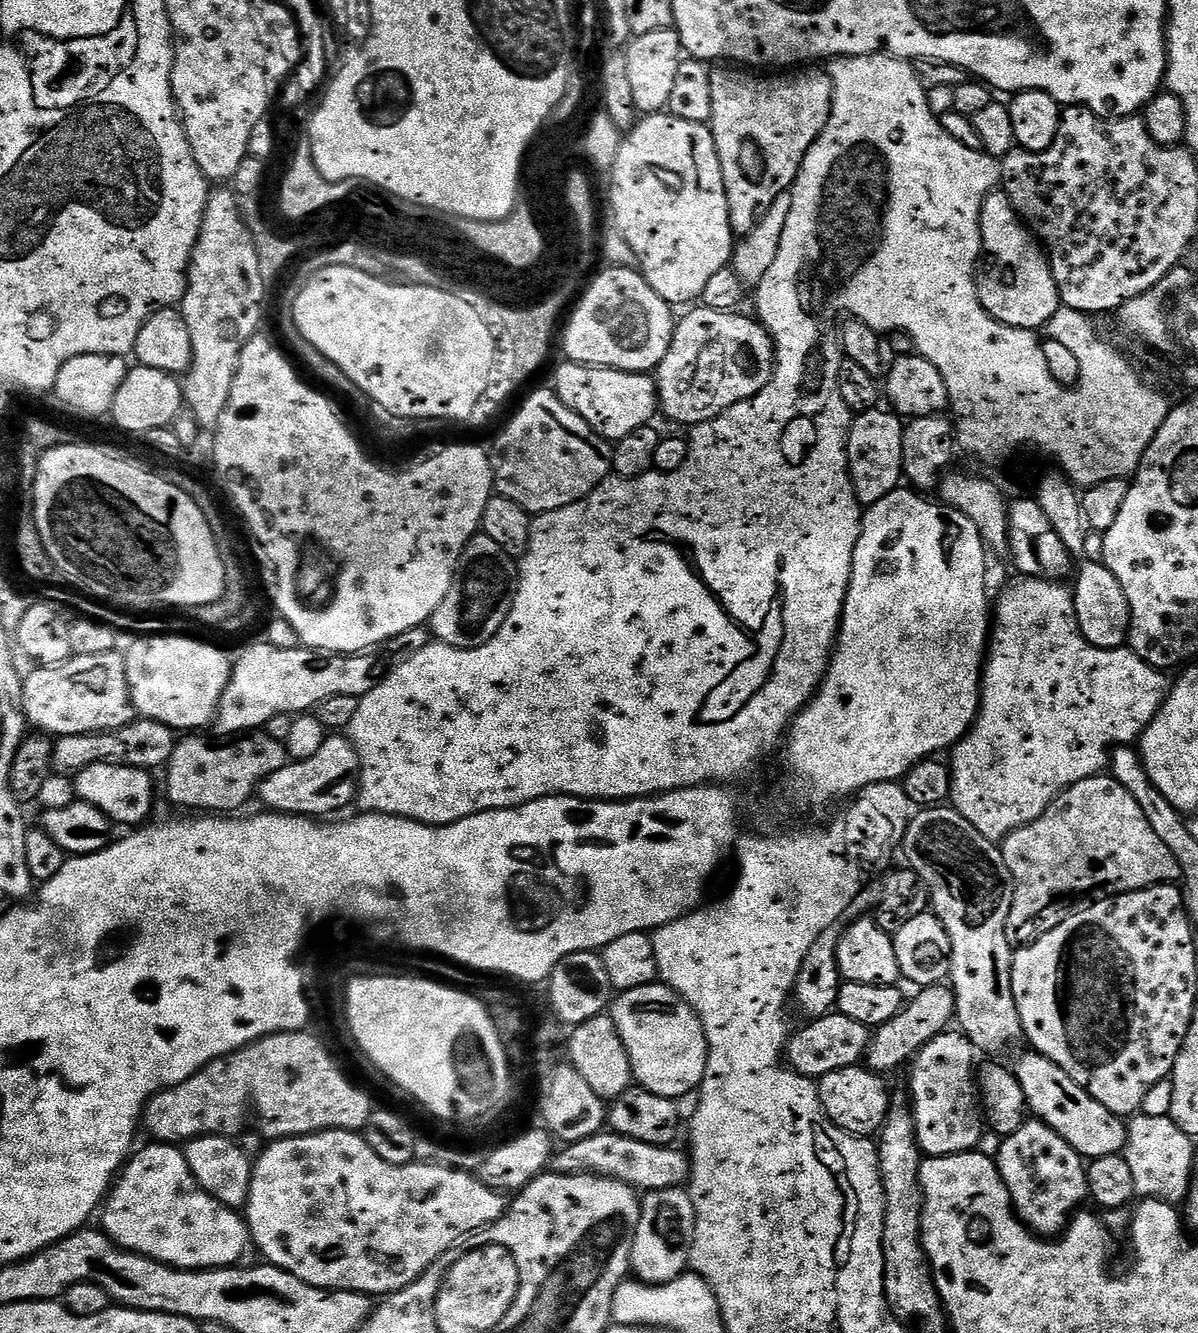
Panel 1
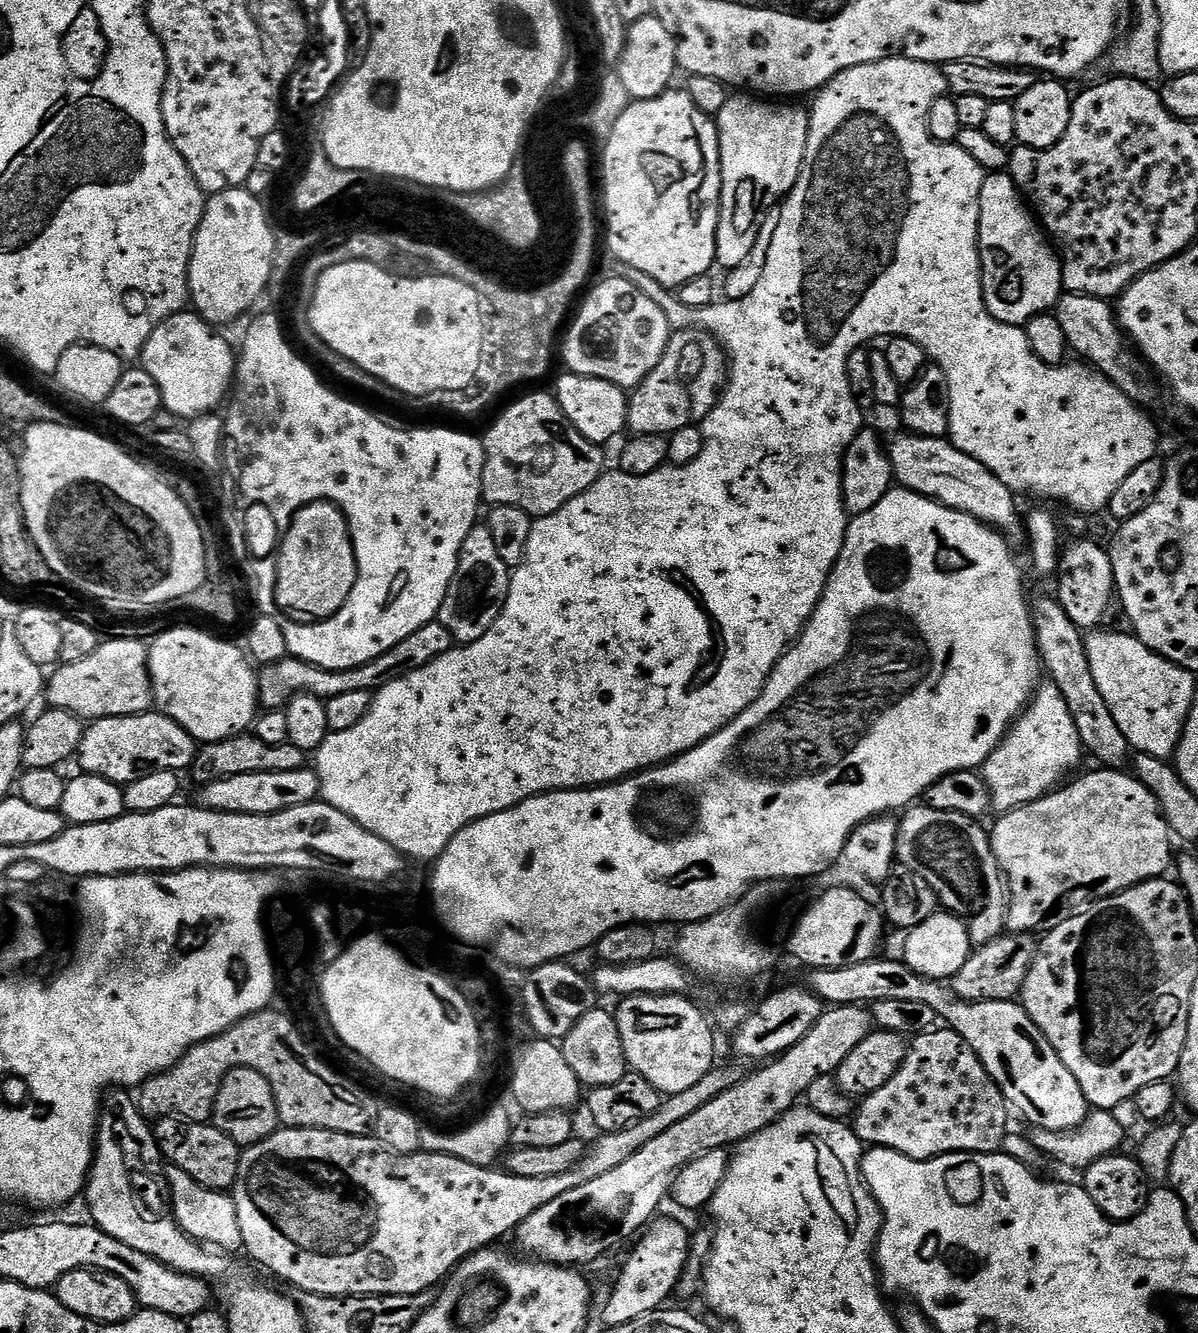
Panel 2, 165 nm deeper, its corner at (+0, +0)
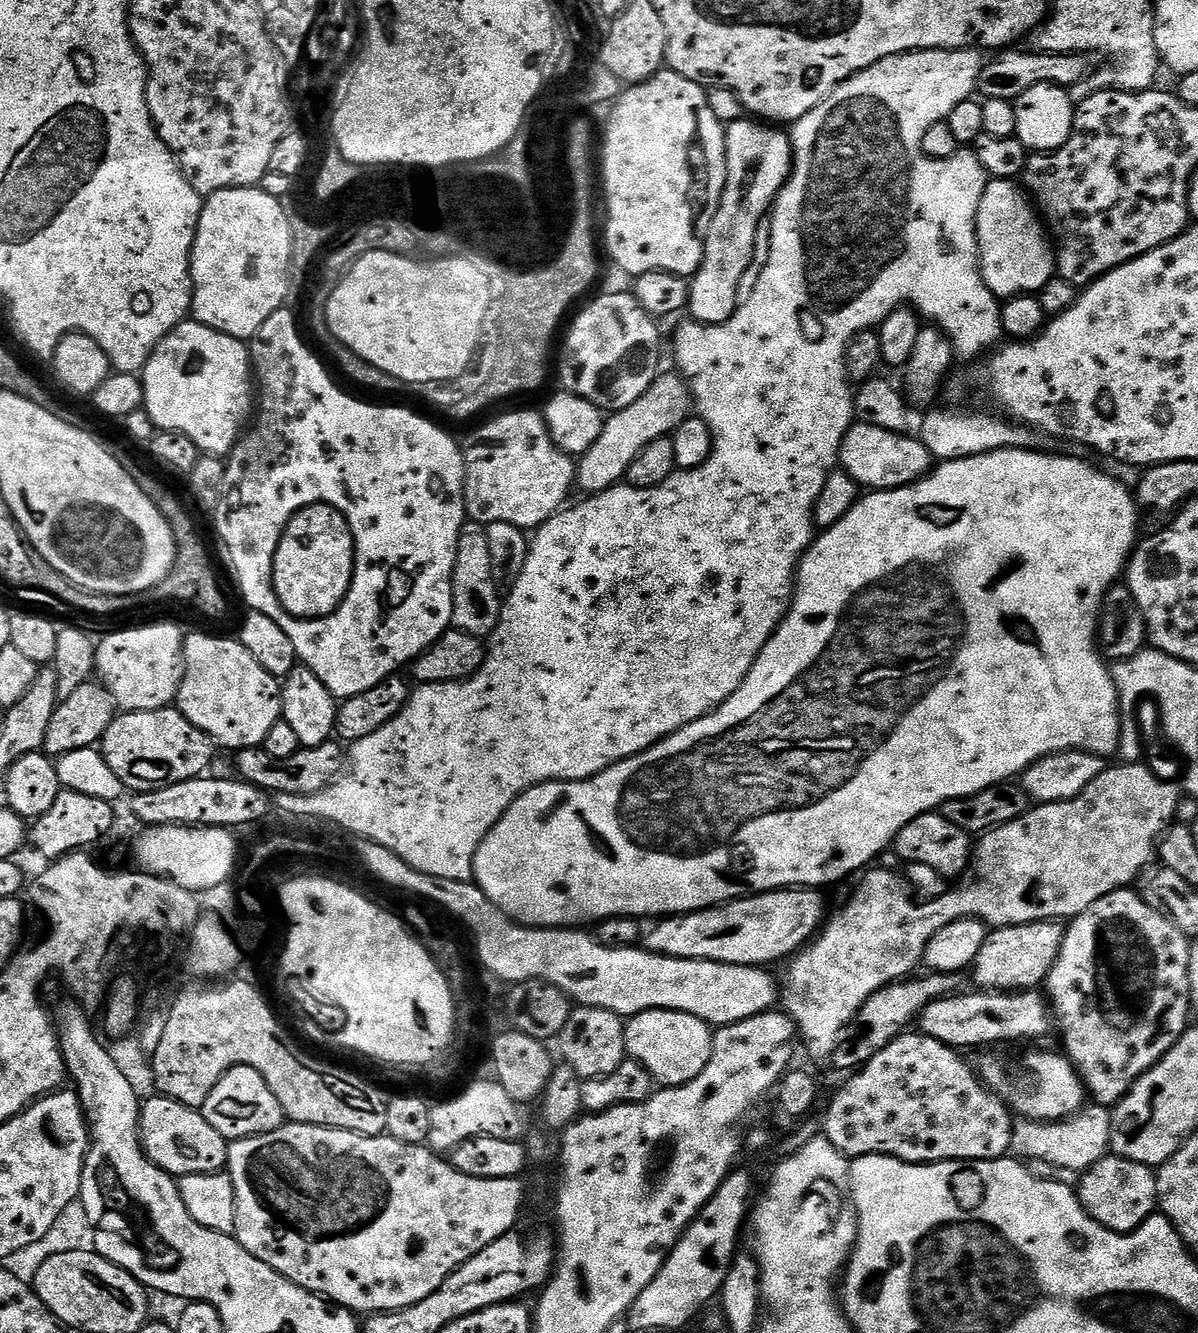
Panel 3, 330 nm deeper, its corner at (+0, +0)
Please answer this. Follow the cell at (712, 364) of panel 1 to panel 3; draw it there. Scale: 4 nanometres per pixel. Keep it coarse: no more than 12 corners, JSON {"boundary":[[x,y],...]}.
{"boundary":[[683,376],[655,382],[604,421],[576,484],[604,492],[694,412]]}

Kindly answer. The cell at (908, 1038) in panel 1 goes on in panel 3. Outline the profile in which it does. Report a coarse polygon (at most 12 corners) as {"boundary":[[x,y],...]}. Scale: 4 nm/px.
{"boundary":[[1050,920],[992,928],[981,989],[1036,990],[1062,950]]}

